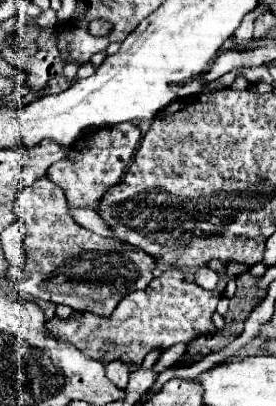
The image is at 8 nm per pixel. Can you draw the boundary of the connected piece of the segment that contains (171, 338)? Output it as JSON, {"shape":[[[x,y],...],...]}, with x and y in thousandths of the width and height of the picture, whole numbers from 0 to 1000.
{"shape":[[[605,660],[598,670],[576,685],[554,685],[540,709],[475,719],[431,744],[409,773],[380,788],[380,837],[344,837],[344,842],[279,837],[257,847],[272,847],[308,877],[337,887],[366,887],[373,897],[402,887],[446,887],[504,901],[525,872],[547,862],[598,862],[649,842],[685,847],[721,828],[772,823],[786,808],[764,783],[808,724],[815,695],[793,695],[779,719],[779,714],[736,714],[714,700],[678,700],[670,670],[649,660]]]}

